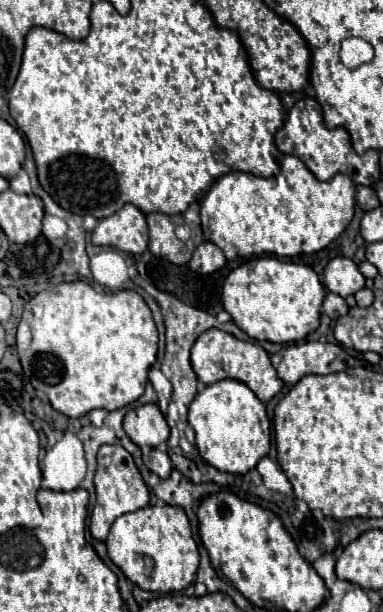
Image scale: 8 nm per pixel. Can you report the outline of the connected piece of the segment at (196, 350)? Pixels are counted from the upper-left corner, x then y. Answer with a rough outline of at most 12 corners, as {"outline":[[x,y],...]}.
{"outline":[[211,328],[191,348],[205,384],[241,380],[261,402],[283,382],[259,344]]}

